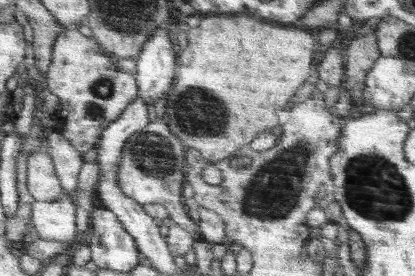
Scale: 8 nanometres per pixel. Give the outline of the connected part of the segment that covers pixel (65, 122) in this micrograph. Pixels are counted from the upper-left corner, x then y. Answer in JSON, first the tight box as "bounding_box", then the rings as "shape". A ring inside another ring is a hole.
{"bounding_box":[45,29,140,154],"shape":[[[66,29],[55,41],[53,63],[49,67],[45,81],[51,93],[59,97],[61,108],[52,122],[57,131],[70,139],[82,154],[87,153],[100,143],[107,127],[115,123],[140,97],[138,75],[120,71],[116,58],[96,36],[88,37],[78,29]],[[53,63],[55,63],[55,89],[51,87]]]}

